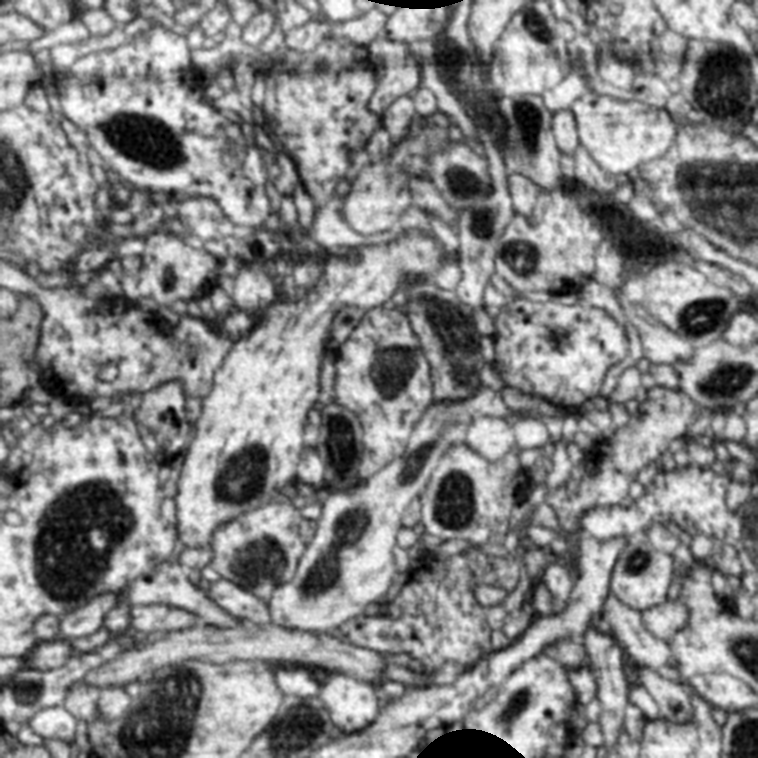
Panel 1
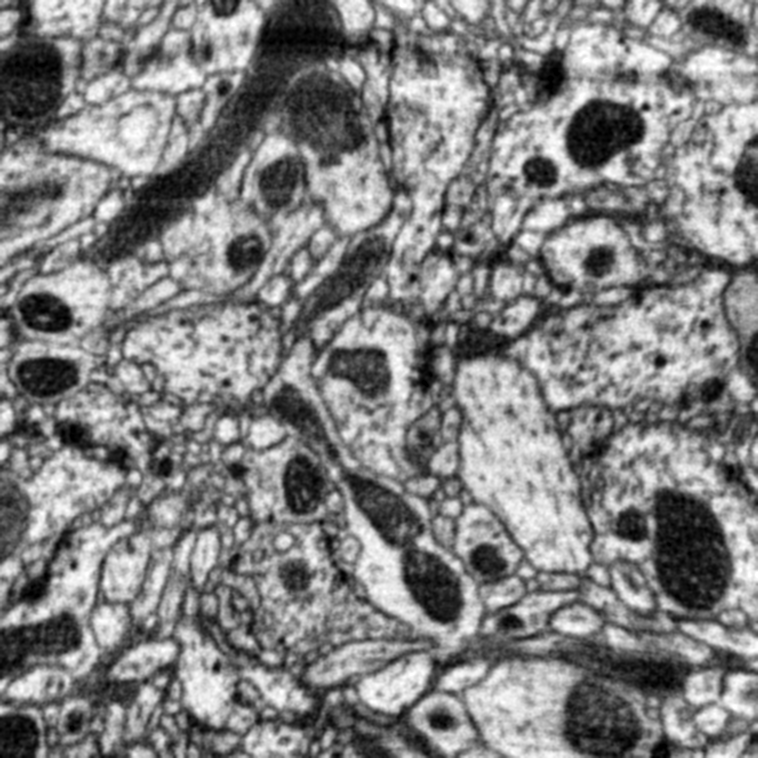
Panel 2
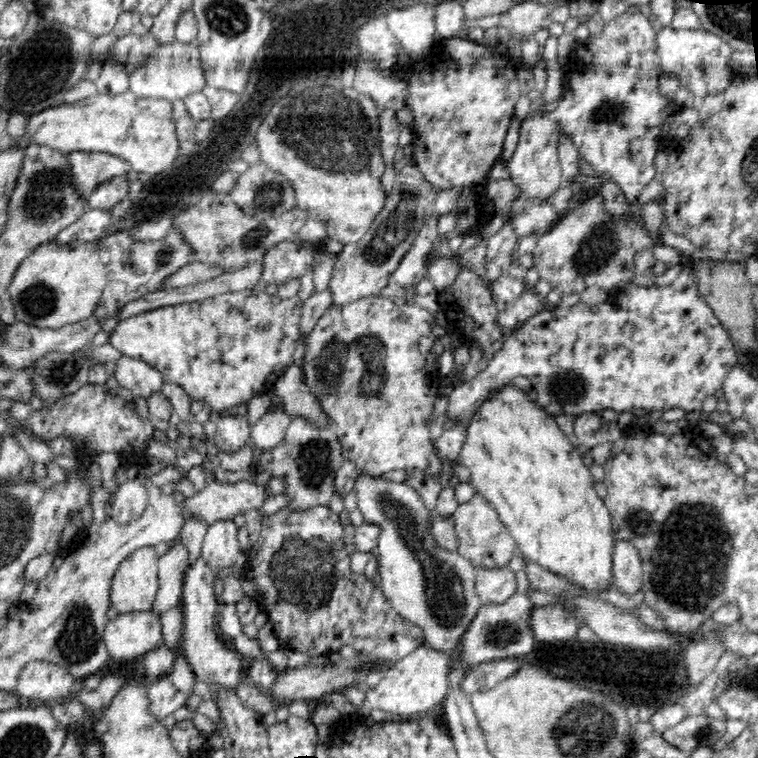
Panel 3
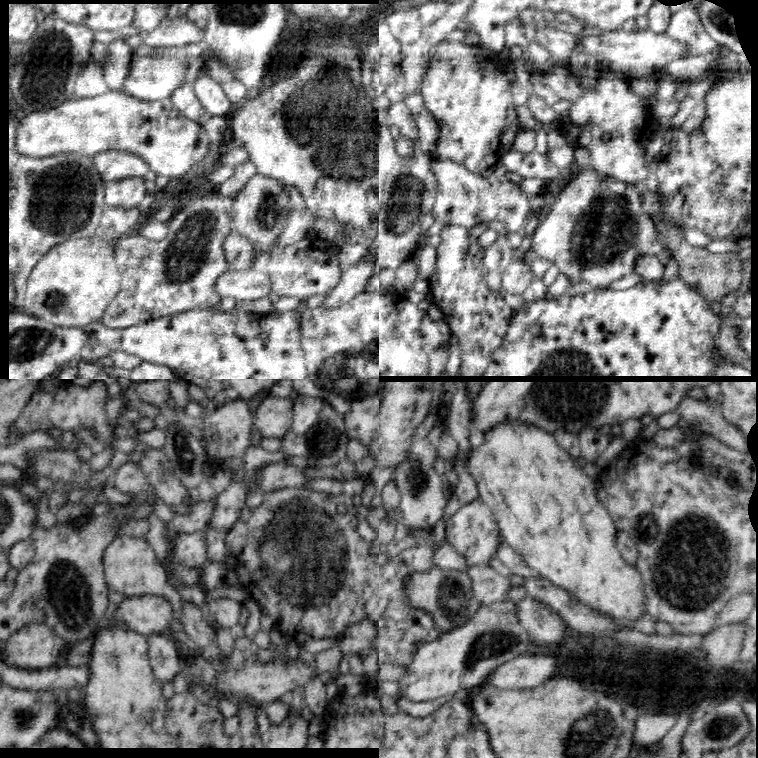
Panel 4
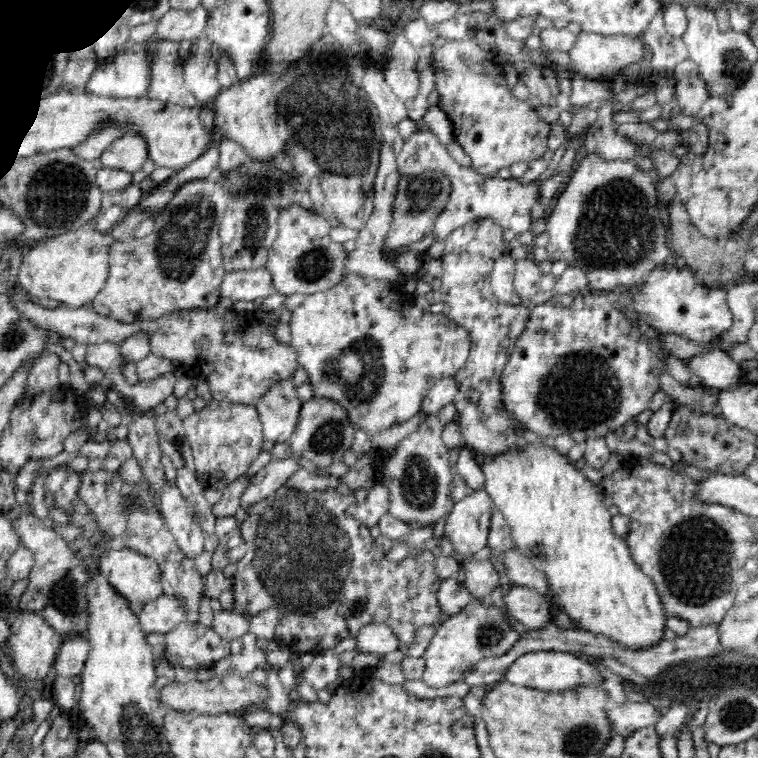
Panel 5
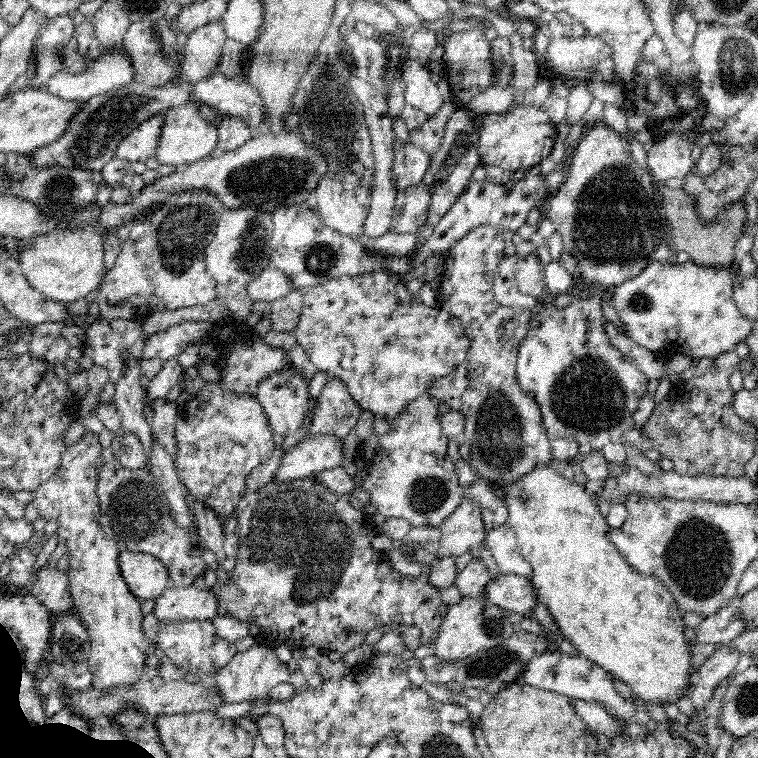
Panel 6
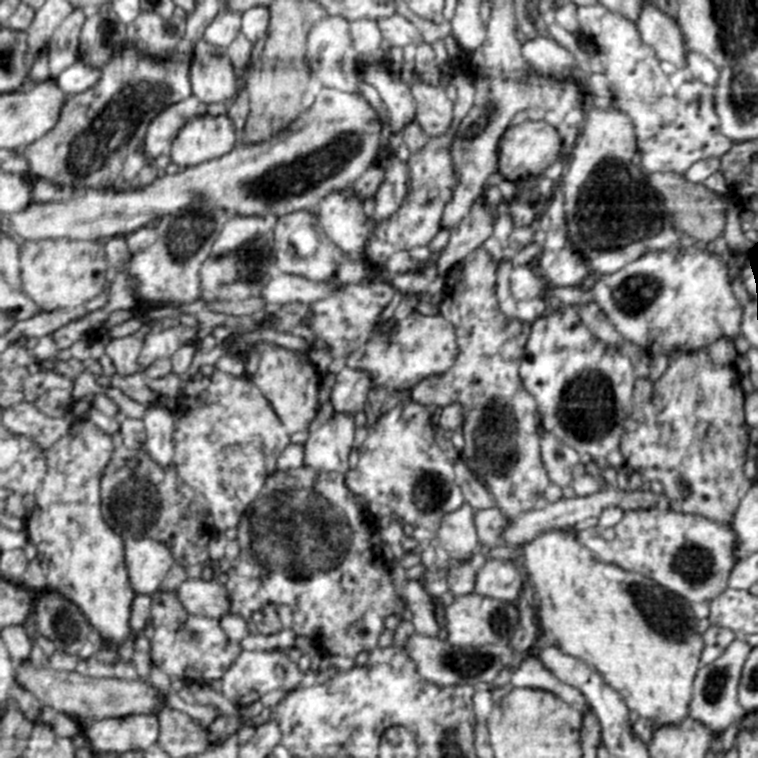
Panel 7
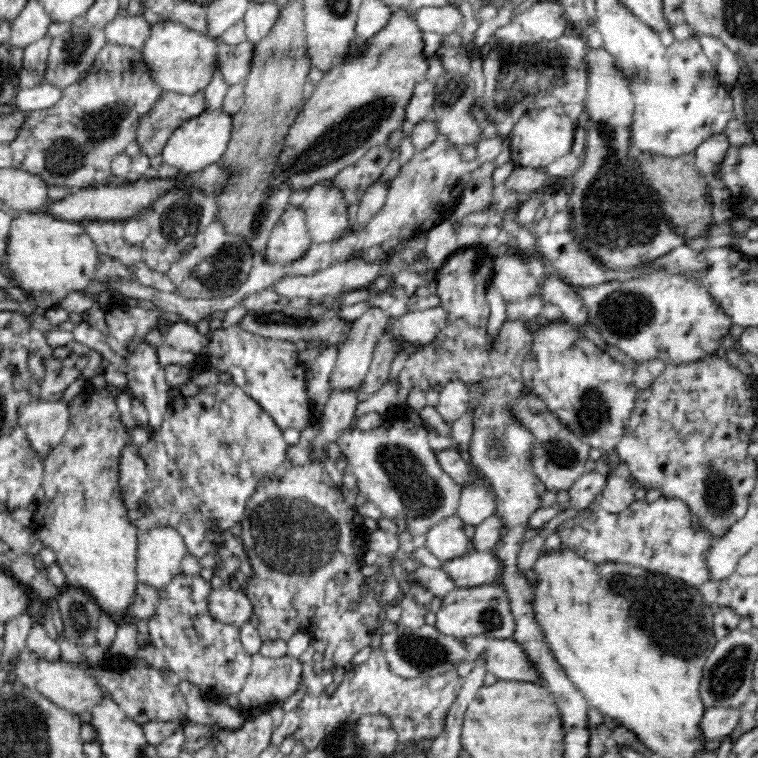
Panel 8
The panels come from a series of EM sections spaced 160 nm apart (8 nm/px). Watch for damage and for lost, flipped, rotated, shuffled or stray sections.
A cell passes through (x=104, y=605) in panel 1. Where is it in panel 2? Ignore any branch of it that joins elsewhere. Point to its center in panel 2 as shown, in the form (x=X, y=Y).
(x=747, y=643)

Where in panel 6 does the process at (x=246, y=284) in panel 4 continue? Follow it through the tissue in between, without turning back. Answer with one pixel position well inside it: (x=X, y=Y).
(x=272, y=285)

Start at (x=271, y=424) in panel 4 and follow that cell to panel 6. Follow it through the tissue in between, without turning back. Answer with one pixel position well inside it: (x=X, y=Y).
(x=283, y=394)

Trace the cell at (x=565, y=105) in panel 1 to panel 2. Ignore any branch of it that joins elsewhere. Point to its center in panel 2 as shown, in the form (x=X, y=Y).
(x=171, y=67)

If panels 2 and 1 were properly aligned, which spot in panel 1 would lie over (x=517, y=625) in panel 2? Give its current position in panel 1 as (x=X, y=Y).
(x=233, y=628)

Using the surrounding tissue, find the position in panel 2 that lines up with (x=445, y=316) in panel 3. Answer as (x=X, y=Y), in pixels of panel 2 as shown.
(x=447, y=316)

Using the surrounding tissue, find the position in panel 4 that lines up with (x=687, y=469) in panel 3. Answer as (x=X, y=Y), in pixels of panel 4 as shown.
(x=686, y=475)

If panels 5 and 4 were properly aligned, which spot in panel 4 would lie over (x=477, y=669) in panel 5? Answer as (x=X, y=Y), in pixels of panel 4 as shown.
(x=475, y=672)

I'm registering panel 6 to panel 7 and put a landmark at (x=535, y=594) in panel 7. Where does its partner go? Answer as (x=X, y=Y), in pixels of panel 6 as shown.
(x=538, y=594)

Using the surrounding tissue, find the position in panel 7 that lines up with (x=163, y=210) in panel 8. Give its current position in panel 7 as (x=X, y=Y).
(x=174, y=216)

